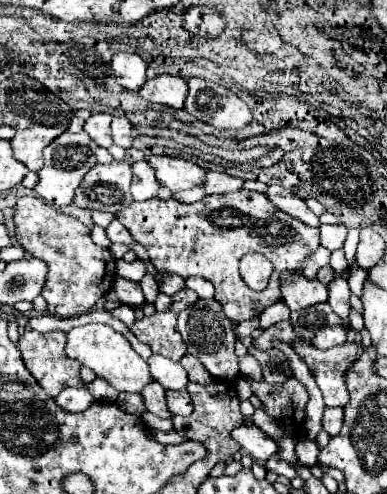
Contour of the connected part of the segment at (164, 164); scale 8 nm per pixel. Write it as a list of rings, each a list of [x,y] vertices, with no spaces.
[[[149,155],[147,161],[151,163],[155,177],[159,179],[161,187],[167,187],[169,191],[179,189],[191,189],[203,183],[205,171],[197,167],[195,163],[189,163],[179,157],[165,157],[165,155]]]

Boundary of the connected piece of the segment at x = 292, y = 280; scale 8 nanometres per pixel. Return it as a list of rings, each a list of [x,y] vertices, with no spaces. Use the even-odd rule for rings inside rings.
[[[287,271],[281,279],[281,297],[289,309],[305,309],[327,299],[327,287],[317,279],[307,279],[297,271]]]

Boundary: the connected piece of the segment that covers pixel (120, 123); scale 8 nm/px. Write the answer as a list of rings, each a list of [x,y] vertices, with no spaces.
[[[115,117],[113,121],[113,139],[117,145],[123,145],[125,149],[131,147],[131,123],[125,117]]]

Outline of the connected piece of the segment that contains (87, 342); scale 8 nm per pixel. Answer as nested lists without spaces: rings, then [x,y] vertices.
[[[89,323],[83,327],[75,327],[67,333],[67,357],[79,361],[83,367],[89,367],[95,371],[97,377],[105,379],[109,385],[113,385],[117,391],[141,391],[147,383],[151,383],[149,367],[147,363],[133,351],[131,343],[117,333],[115,329],[107,325]]]

